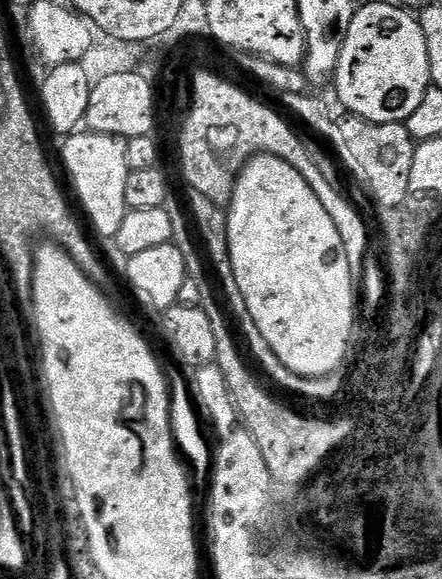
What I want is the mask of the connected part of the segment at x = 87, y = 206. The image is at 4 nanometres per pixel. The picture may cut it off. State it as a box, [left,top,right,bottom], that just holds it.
[60,132,129,240]

